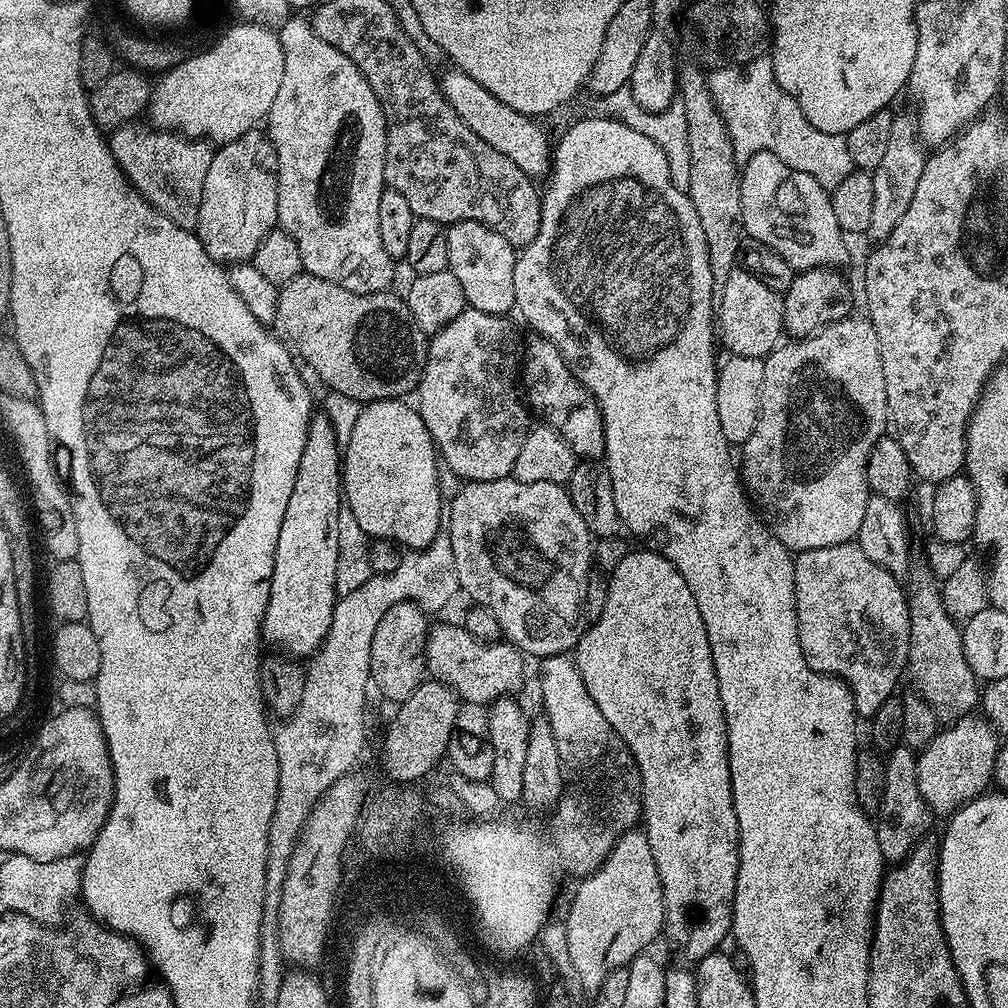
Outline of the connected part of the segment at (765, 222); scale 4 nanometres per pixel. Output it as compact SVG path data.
M759 152L743 161L740 189L747 239L766 242L797 270L844 266L840 264L847 262L846 236L838 226L838 218L834 218L829 189L818 186L810 174L786 166L778 154Z

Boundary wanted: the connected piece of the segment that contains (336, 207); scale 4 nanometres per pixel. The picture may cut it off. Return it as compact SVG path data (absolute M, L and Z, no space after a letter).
M293 15L278 29L284 51L282 86L266 117L266 136L271 147L276 147L278 224L298 242L307 275L326 278L354 294L386 292L393 287L397 265L386 254L378 231L378 198L386 187L378 163L378 157L386 154L384 111L358 66L330 42L322 42L311 23L300 16Z

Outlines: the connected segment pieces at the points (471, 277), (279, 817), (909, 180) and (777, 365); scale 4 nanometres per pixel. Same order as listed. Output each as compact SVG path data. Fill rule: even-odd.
M463 220L457 224L447 225L447 229L446 247L450 254L448 271L452 272L454 278L458 278L458 283L462 285L465 305L474 310L482 310L482 314L508 316L516 308L514 266L518 255L517 249L510 242L506 242L506 238L502 238L502 234L498 234L492 228L486 227L482 222Z
M346 504L341 505L339 510L338 563L334 580L335 592L339 597L336 612L332 616L328 637L311 657L312 665L307 665L304 673L306 690L302 690L302 706L298 706L294 715L287 717L281 723L284 725L281 728L277 727L274 732L274 746L278 750L278 798L274 818L270 822L268 831L266 898L260 927L260 991L258 996L261 1001L275 1002L280 984L286 975L286 961L284 955L280 953L278 914L282 886L286 882L286 870L296 839L304 828L306 818L314 810L316 803L323 798L324 792L330 790L330 786L338 782L338 778L342 778L357 767L356 759L364 748L364 691L370 688L370 642L374 642L374 632L378 628L378 623L382 622L390 606L403 600L416 601L425 614L433 614L432 612L442 611L460 592L458 574L454 566L454 554L447 531L441 530L429 548L409 551L404 554L404 557L401 555L392 572L374 574L368 537L358 526L353 511Z
M894 115L894 127L890 129L890 143L886 154L882 157L882 163L877 168L871 169L874 182L874 207L872 221L866 233L867 239L872 239L872 242L885 240L890 230L898 226L902 214L906 214L911 200L914 199L914 190L922 178L925 159L926 145L920 138L919 119L915 115Z
M845 318L828 324L815 332L813 336L802 336L781 343L767 356L763 357L764 377L762 378L762 402L758 410L758 426L754 426L754 434L742 446L744 452L744 468L742 464L742 483L759 515L765 524L793 554L806 550L818 550L822 546L846 544L857 539L859 526L865 517L866 504L870 495L866 466L870 458L870 450L883 438L890 428L888 419L888 403L886 402L886 378L882 378L882 354L878 346L878 334L872 321L867 318L852 320Z

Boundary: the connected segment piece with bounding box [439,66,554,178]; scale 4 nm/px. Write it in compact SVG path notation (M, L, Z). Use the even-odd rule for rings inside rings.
M452 66L449 69L445 76L439 77L439 82L454 114L458 114L458 118L462 118L462 122L466 122L466 126L470 126L470 130L474 130L474 134L478 134L478 138L486 142L486 146L494 146L498 154L506 154L506 158L510 158L510 162L514 162L518 170L533 178L547 177L552 167L554 148L550 140L548 144L547 134L536 125L539 123L531 116L524 116L515 104L498 102L498 98L494 98L490 90L474 82L474 78L470 78L470 74L466 74L461 68Z

